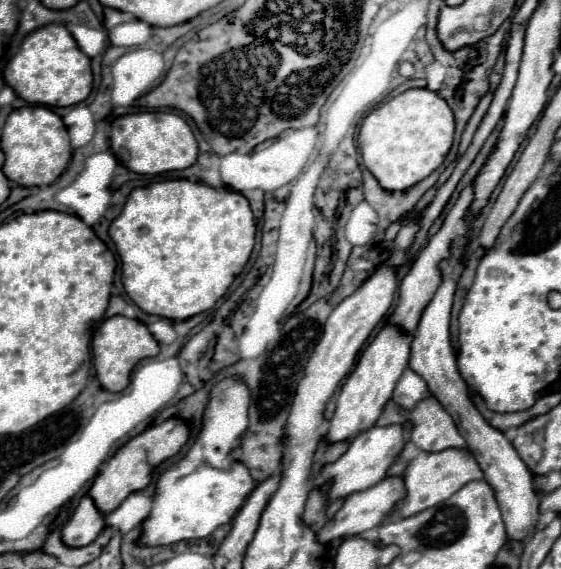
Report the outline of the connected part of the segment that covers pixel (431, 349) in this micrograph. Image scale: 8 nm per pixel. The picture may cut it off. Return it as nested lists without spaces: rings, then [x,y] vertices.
[[[461,238],[453,244],[453,258],[445,260],[441,264],[443,272],[443,282],[435,294],[435,298],[429,302],[425,308],[421,322],[415,330],[413,344],[411,344],[411,362],[409,368],[417,372],[429,386],[429,392],[441,402],[441,406],[451,414],[457,430],[467,442],[467,448],[475,456],[477,464],[481,466],[485,480],[491,484],[495,490],[495,498],[499,502],[499,508],[503,512],[503,522],[507,528],[507,540],[509,542],[525,542],[531,532],[535,532],[537,516],[539,516],[539,504],[541,496],[535,490],[533,474],[529,468],[523,464],[519,454],[515,452],[513,444],[503,436],[501,430],[493,428],[491,424],[485,422],[485,418],[479,414],[475,404],[471,402],[469,396],[469,386],[459,374],[457,368],[457,358],[451,348],[451,338],[449,338],[449,314],[451,314],[451,304],[453,304],[453,294],[455,294],[455,278],[453,278],[453,268],[461,262],[463,256],[463,246],[467,238]]]

